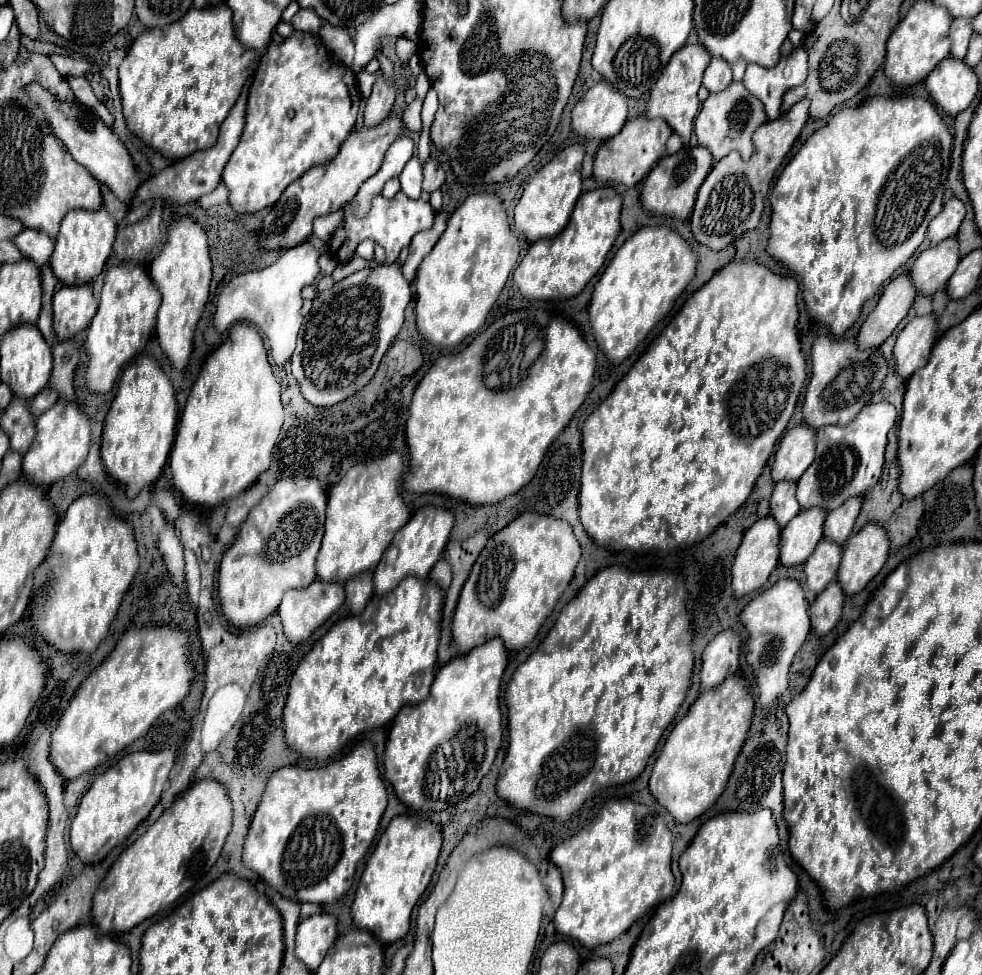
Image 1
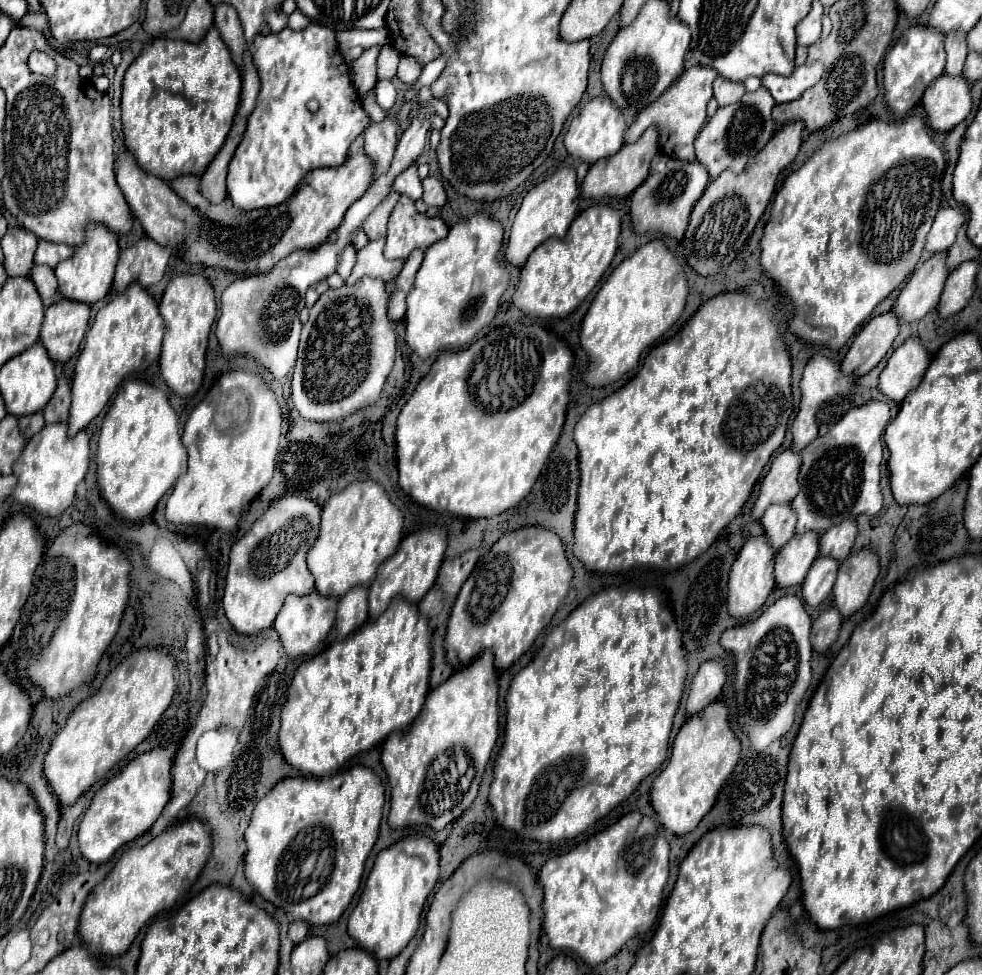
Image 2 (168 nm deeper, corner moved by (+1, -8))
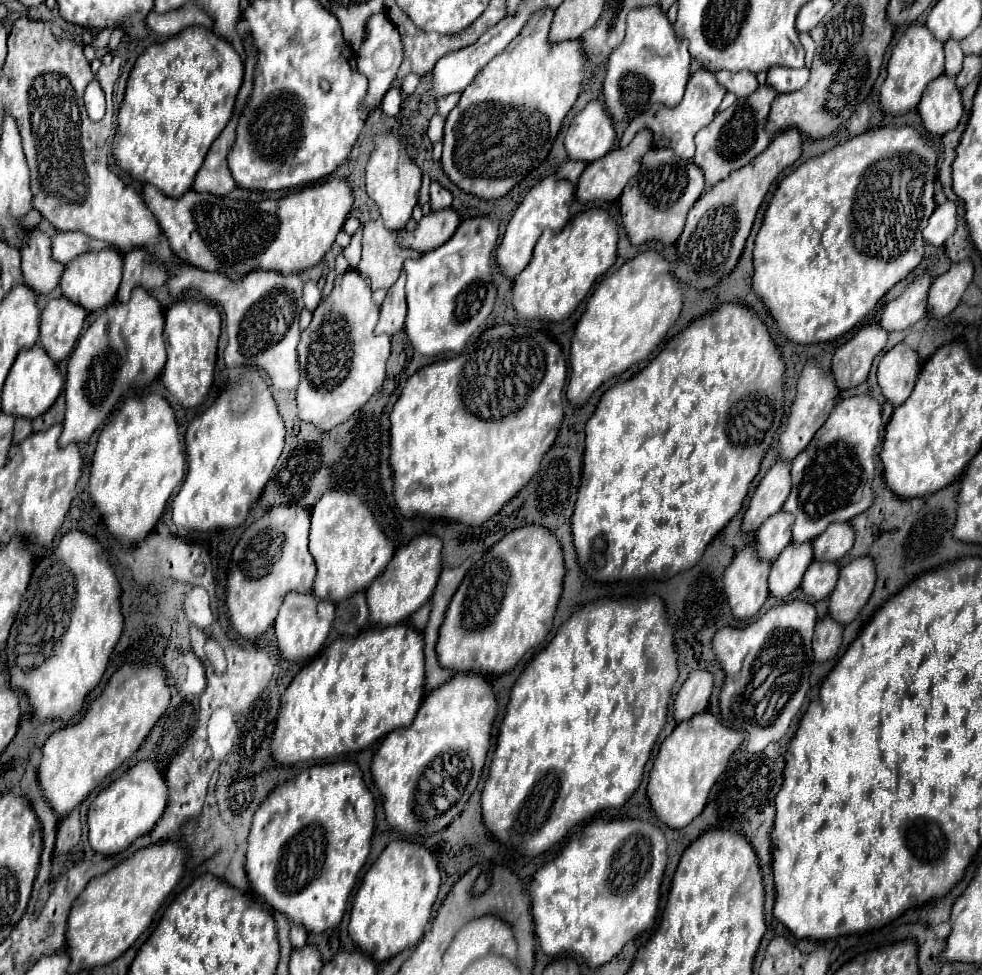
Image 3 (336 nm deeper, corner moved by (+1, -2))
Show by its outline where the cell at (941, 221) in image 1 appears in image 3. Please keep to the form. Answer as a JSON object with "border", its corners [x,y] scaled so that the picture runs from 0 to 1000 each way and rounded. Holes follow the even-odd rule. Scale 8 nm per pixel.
{"border":[[[962,206],[960,210],[956,210],[950,221],[946,223],[946,229],[940,237],[940,245],[948,251],[960,251],[975,233],[975,223],[973,223],[973,208]]]}

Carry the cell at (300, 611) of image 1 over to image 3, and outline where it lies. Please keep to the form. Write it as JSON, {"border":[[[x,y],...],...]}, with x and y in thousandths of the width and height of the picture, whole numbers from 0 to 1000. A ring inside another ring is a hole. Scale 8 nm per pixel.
{"border":[[[317,608],[292,610],[292,614],[288,616],[284,631],[280,635],[280,649],[282,649],[282,659],[284,659],[286,672],[294,678],[313,678],[313,676],[321,674],[327,668],[327,664],[335,651],[339,631],[341,631],[339,616],[325,616]]]}

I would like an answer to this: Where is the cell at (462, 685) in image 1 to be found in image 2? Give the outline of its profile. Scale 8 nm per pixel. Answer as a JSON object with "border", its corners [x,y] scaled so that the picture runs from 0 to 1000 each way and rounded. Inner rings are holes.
{"border":[[[492,668],[480,682],[439,707],[423,744],[394,756],[388,783],[398,805],[398,848],[435,846],[447,852],[482,824],[508,754],[506,709],[502,670]]]}

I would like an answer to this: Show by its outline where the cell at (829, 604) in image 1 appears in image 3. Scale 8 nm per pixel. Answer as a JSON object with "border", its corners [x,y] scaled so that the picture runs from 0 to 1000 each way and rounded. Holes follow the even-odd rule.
{"border":[[[840,633],[838,637],[834,637],[830,643],[830,653],[828,653],[830,678],[838,680],[848,676],[854,668],[856,651],[858,651],[858,641],[850,639],[846,633]]]}

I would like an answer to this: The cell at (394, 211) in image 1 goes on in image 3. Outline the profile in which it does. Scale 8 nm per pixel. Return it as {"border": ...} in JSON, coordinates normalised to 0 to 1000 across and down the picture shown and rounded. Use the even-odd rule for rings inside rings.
{"border":[[[451,214],[451,216],[441,216],[437,221],[431,221],[423,237],[406,237],[406,249],[412,253],[421,253],[427,257],[439,257],[441,253],[451,251],[461,243],[469,229],[469,223],[461,214]]]}

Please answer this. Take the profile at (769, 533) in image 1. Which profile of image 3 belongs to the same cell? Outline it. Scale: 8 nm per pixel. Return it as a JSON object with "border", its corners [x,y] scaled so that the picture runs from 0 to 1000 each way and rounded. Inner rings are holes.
{"border":[[[767,559],[753,565],[738,586],[738,610],[748,635],[767,633],[779,618],[785,577],[771,571]]]}

